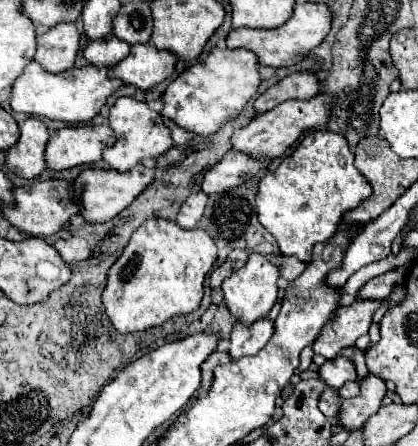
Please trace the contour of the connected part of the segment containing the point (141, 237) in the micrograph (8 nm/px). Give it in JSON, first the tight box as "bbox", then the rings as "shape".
{"bbox":[102,219,216,333],"shape":[[[148,219],[134,231],[120,259],[108,271],[102,303],[112,325],[120,333],[146,331],[166,323],[174,315],[198,309],[204,295],[204,277],[216,261],[216,245],[202,229],[182,229],[166,219]]]}

